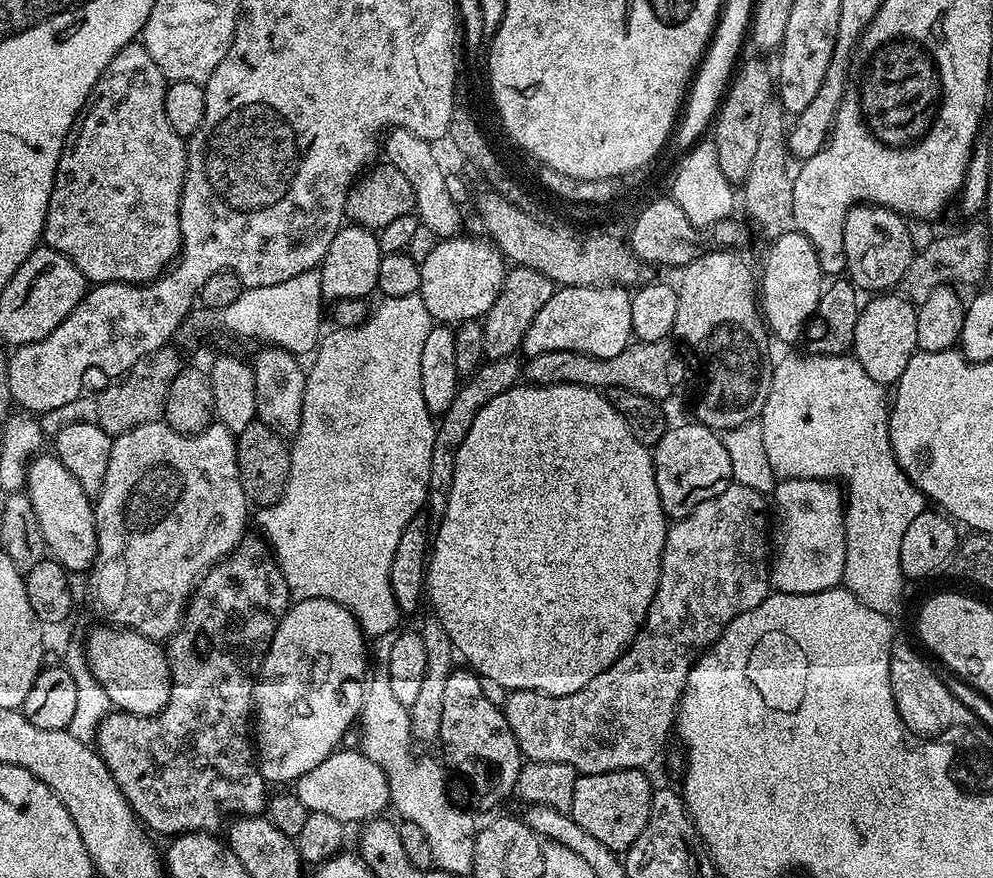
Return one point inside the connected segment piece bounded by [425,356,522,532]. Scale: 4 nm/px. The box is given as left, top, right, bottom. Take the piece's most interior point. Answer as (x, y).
(493, 377)

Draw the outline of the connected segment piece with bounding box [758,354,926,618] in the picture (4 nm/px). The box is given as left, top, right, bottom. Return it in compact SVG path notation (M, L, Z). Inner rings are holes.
M851 354L842 356L803 355L784 356L777 362L776 368L771 369L770 394L766 398L766 406L758 421L762 426L762 443L766 445L766 455L770 457L770 470L774 470L774 474L780 480L826 480L839 482L841 485L848 484L844 510L846 566L844 567L843 587L854 593L870 610L878 610L878 614L896 618L896 615L900 612L900 607L904 604L904 584L906 585L906 577L902 570L902 534L906 534L906 526L910 526L910 522L914 522L914 518L918 518L918 514L926 511L926 497L909 476L900 469L894 458L894 450L890 442L890 430L888 429L890 396L889 393L884 393L887 392L885 385L874 382L874 378L870 378L870 374L866 374L866 370L862 370L862 366L856 361L856 357Z

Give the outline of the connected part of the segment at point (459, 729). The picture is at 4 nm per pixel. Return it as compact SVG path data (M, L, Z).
M453 670L443 693L443 709L438 747L444 751L443 763L447 771L452 772L468 787L468 796L480 808L492 808L500 804L508 795L516 792L516 783L522 763L522 753L514 738L514 730L510 730L510 722L506 722L503 708L494 706L483 694L481 677L471 670Z

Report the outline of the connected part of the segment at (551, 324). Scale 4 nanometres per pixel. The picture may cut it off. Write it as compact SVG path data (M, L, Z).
M615 284L602 288L586 286L557 287L555 294L538 310L522 345L525 357L537 356L546 350L574 350L578 354L590 354L594 358L614 358L633 343L629 289Z

